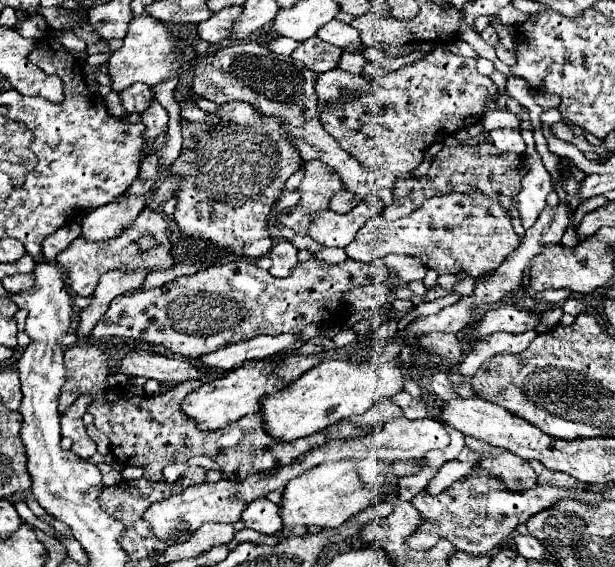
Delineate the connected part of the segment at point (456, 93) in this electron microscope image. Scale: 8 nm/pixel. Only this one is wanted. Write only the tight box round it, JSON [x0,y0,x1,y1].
[316,46,498,174]

